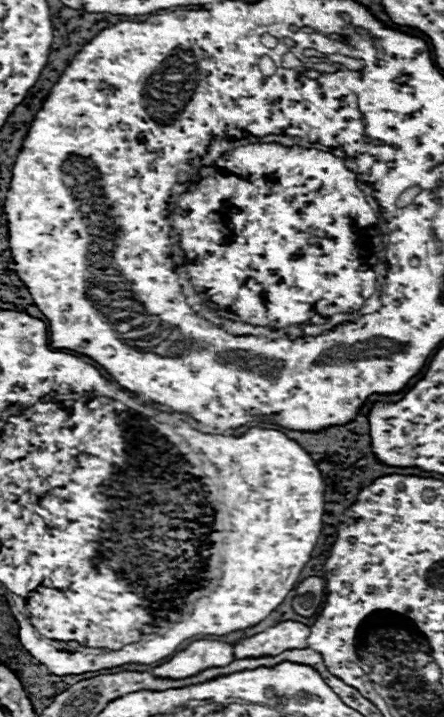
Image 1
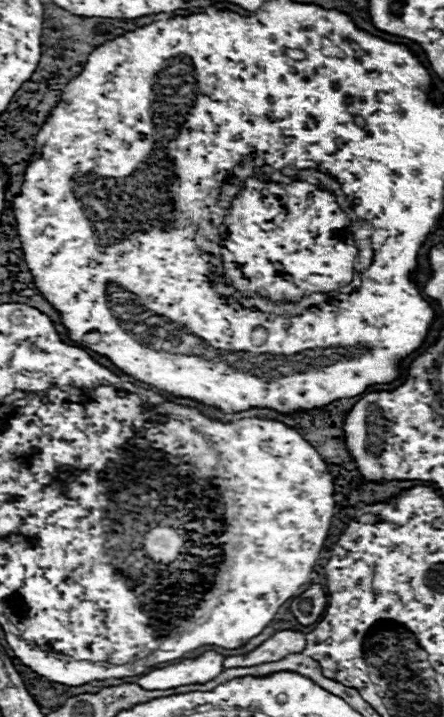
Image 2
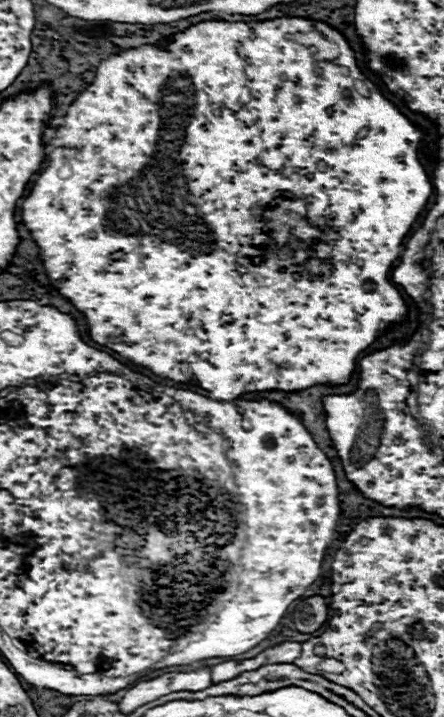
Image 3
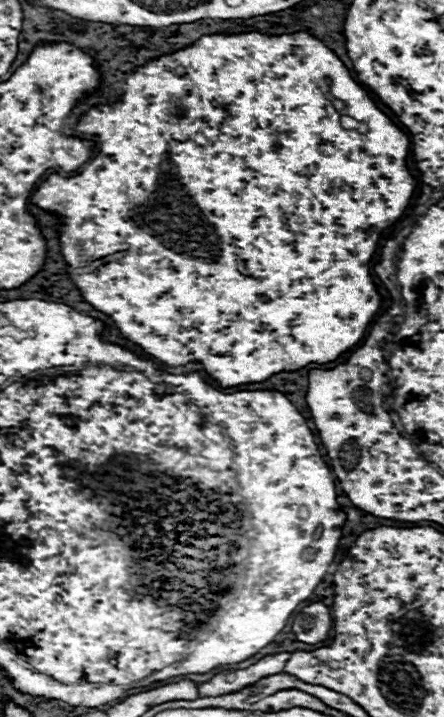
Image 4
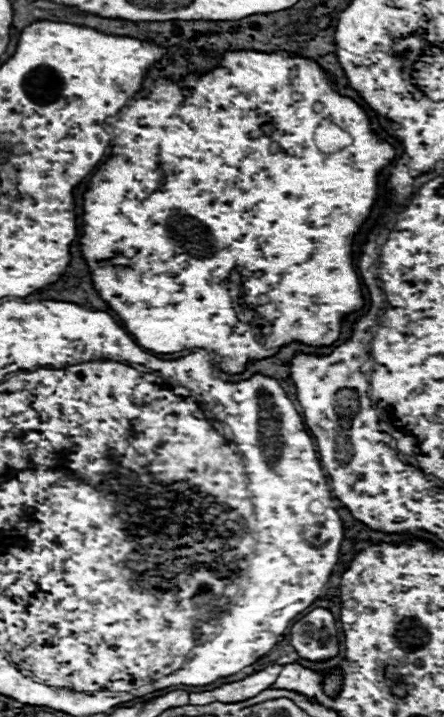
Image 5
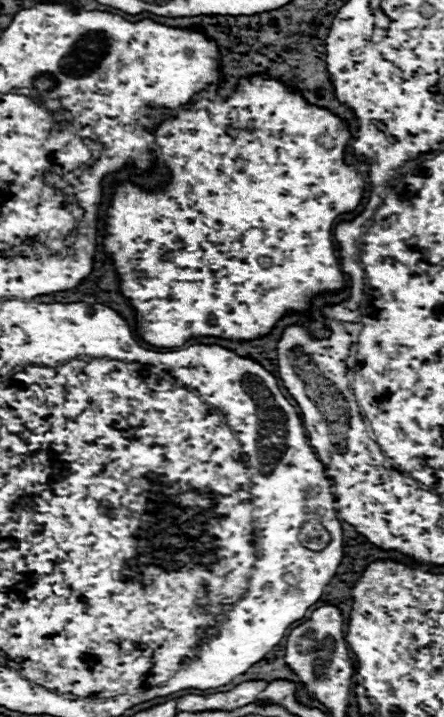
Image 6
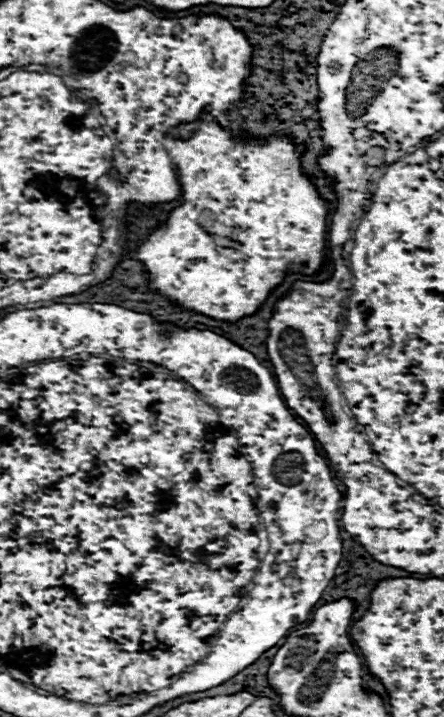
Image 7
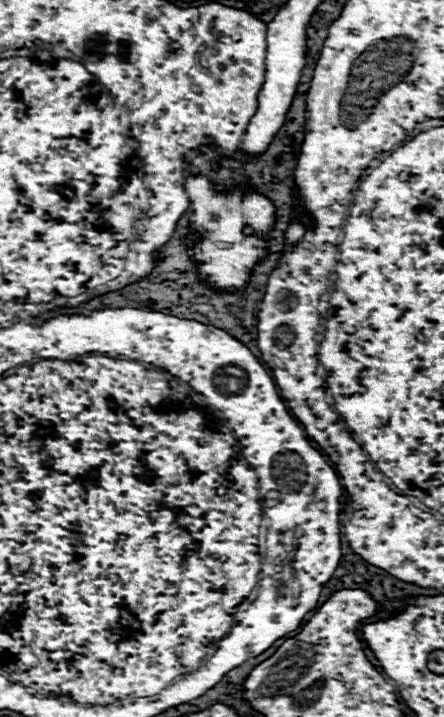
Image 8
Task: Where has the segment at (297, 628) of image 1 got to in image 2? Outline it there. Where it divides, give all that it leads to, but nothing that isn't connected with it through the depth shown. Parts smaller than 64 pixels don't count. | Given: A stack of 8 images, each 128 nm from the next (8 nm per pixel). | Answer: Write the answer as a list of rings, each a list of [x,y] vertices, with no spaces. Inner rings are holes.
[[[282,630],[270,636],[264,644],[260,644],[256,650],[252,650],[246,656],[230,656],[224,658],[224,670],[236,668],[236,666],[258,666],[264,662],[276,662],[280,658],[286,658],[288,654],[302,652],[306,646],[304,634],[292,632],[292,630]]]

